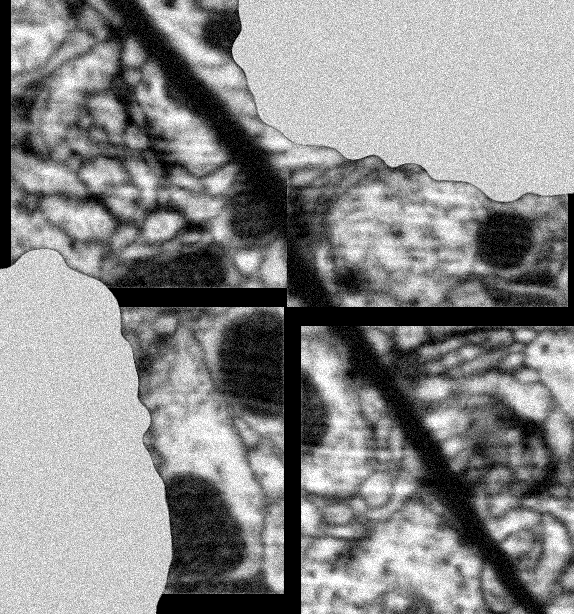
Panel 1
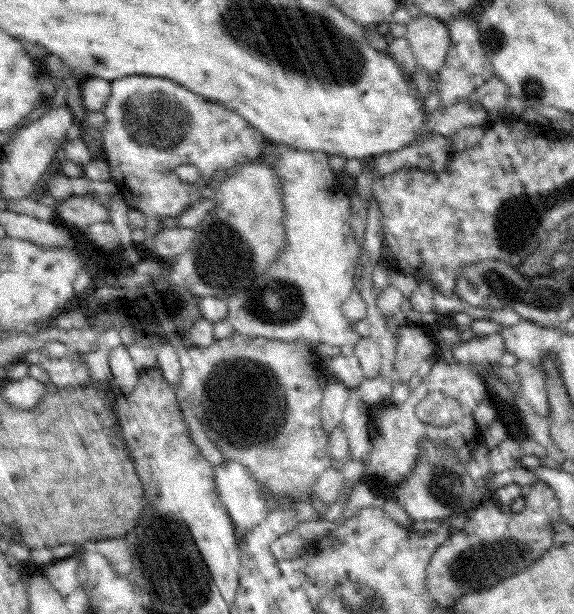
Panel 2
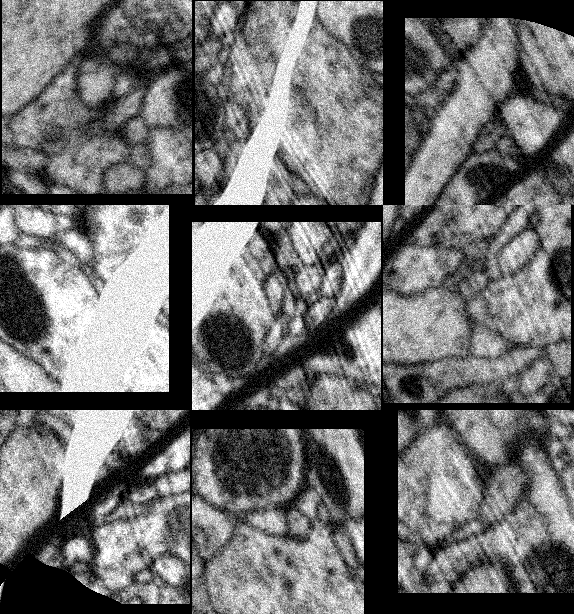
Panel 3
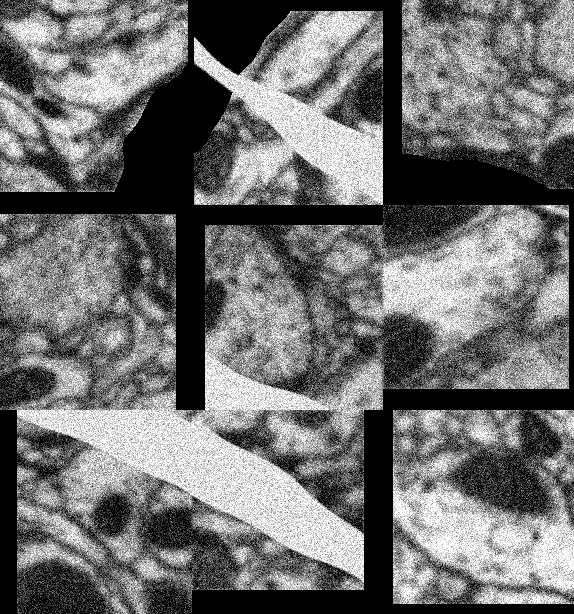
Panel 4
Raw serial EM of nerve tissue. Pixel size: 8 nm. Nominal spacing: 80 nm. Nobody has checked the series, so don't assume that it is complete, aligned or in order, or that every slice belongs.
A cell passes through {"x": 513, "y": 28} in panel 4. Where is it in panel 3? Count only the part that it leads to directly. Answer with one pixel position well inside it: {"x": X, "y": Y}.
{"x": 122, "y": 177}

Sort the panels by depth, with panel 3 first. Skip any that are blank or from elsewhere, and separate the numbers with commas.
3, 4, 1, 2

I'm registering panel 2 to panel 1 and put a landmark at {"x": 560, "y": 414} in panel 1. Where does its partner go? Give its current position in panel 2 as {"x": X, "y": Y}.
{"x": 544, "y": 396}

